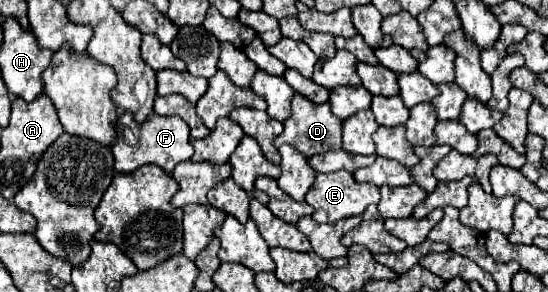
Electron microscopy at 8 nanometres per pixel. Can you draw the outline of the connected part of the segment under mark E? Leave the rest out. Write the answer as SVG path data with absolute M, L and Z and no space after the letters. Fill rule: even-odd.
M339 170L333 174L317 174L305 200L307 200L307 204L311 204L315 208L315 214L313 214L315 222L335 222L341 218L359 216L359 214L363 214L363 210L369 204L377 204L379 202L379 188L375 184L361 184L353 178L351 172Z

